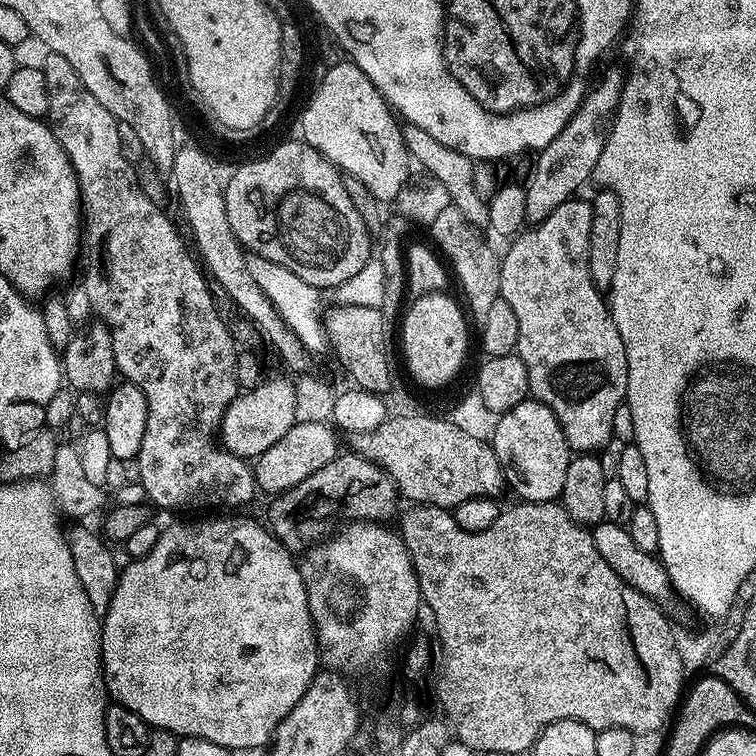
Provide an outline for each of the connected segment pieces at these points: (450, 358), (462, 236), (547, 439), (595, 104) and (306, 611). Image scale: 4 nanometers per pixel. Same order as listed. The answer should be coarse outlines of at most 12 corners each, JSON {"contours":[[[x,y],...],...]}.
{"contours":[[[427,291],[404,316],[404,360],[440,388],[468,356],[465,309]],[[457,208],[430,225],[471,319],[500,299],[501,257]],[[523,400],[490,443],[521,501],[555,501],[570,449],[550,406]],[[608,68],[523,185],[525,221],[573,199],[604,149],[626,72]],[[240,515],[123,565],[104,684],[260,748],[318,671],[293,553]]]}

